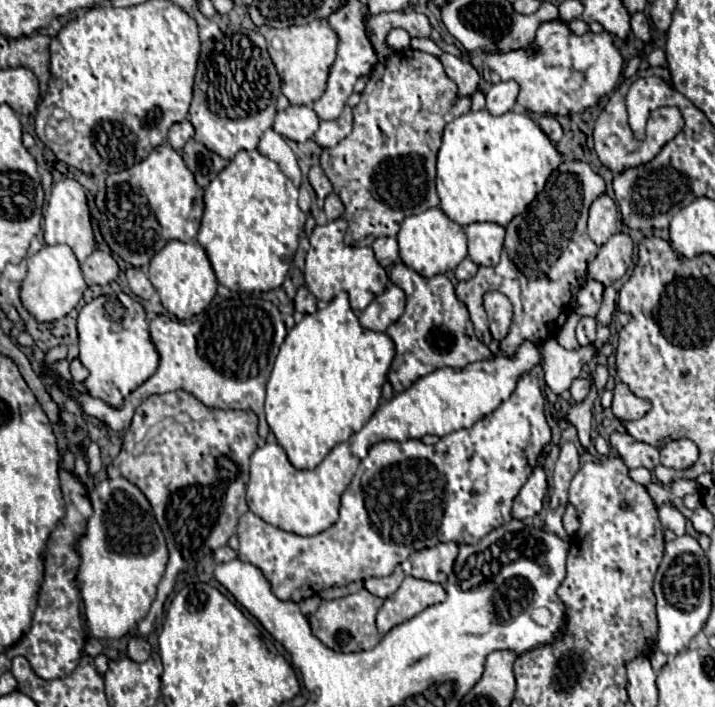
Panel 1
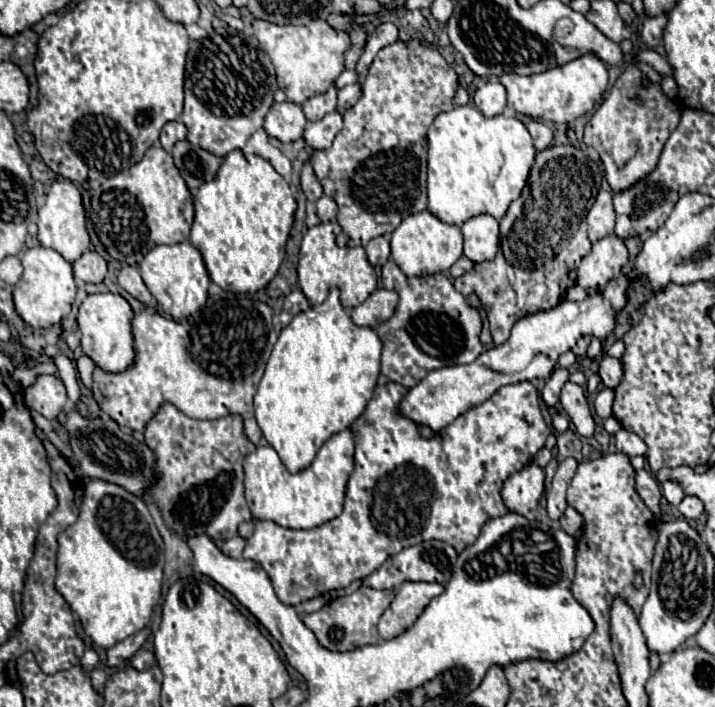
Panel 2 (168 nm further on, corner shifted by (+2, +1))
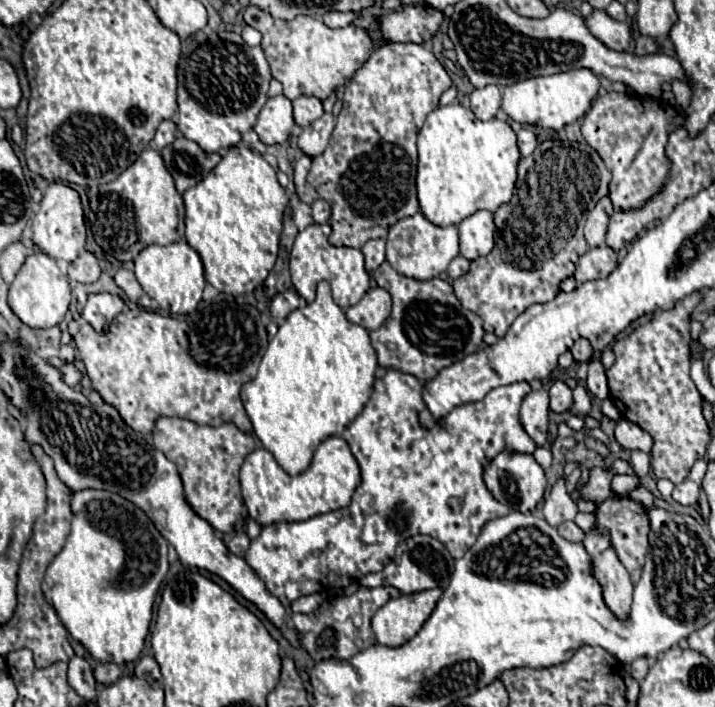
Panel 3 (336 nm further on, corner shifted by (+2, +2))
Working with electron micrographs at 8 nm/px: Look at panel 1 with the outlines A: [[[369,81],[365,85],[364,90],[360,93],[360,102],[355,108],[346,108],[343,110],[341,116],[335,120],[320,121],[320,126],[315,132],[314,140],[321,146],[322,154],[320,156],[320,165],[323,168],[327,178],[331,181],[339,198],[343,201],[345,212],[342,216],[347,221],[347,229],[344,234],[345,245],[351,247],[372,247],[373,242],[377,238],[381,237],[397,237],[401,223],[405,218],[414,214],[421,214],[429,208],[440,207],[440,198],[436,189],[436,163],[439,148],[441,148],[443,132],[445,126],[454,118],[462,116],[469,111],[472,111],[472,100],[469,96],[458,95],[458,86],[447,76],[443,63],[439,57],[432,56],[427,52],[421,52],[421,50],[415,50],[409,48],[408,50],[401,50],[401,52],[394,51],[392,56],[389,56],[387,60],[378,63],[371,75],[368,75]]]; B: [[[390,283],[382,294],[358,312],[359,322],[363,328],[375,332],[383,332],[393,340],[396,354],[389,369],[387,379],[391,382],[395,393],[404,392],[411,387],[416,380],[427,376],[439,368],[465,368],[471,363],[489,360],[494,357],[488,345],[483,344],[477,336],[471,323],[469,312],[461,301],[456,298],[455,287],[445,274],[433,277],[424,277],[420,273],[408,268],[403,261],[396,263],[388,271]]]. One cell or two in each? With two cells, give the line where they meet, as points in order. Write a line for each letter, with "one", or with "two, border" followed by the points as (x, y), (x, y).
A: two, border (352, 109), (351, 131), (334, 145), (324, 149)
B: two, border (390, 283), (394, 283), (404, 293), (406, 302), (402, 313), (385, 332)

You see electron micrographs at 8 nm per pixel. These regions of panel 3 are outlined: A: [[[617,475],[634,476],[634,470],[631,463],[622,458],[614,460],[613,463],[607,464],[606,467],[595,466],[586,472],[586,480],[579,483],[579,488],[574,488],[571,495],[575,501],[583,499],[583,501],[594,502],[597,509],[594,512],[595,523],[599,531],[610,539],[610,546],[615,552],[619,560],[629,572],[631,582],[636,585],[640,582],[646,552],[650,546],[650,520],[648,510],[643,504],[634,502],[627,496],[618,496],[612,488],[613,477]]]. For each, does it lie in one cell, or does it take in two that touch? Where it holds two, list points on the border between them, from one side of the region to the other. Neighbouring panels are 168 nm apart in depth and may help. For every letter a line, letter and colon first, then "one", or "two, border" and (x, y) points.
A: one

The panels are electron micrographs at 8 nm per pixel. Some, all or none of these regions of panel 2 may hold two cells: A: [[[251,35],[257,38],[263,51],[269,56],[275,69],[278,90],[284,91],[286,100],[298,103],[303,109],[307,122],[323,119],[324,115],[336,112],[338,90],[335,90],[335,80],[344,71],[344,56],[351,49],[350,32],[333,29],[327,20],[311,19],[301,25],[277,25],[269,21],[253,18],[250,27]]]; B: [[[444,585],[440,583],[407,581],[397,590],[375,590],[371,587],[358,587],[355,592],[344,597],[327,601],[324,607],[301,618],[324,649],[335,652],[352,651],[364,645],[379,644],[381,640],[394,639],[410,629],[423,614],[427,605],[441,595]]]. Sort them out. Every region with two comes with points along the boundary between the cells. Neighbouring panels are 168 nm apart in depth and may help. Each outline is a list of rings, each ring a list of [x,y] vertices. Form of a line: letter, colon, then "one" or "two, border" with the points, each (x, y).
A: two, border (333, 86), (320, 94), (310, 96), (301, 105)
B: two, border (395, 591), (394, 597), (380, 615), (376, 624), (378, 634), (382, 639)

